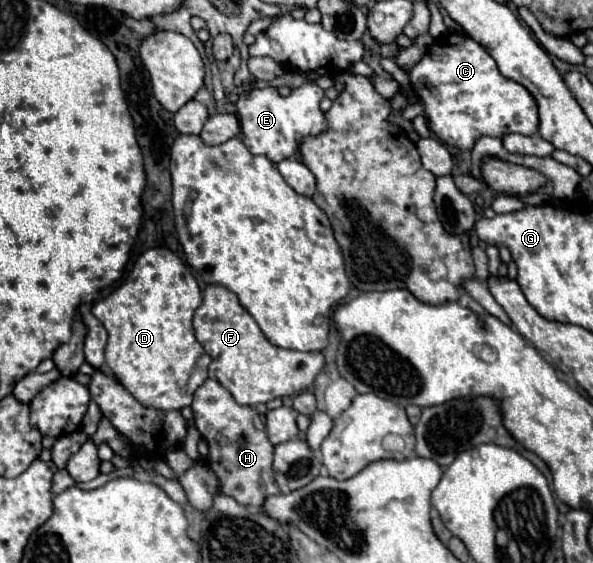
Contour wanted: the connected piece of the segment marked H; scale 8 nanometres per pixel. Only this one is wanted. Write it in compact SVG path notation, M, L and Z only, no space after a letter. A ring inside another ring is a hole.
M206 380L196 390L192 412L194 426L208 444L208 466L220 482L218 494L232 496L236 502L256 508L262 508L268 496L280 494L272 470L274 446L266 436L262 414L258 414L254 408L236 404L232 394L218 380Z

